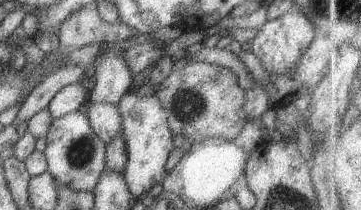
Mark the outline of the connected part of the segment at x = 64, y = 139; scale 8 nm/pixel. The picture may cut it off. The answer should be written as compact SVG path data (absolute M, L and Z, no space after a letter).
M78 109L55 119L47 133L47 146L43 154L47 157L49 172L62 186L77 192L92 192L105 170L105 147L96 135L84 109Z

